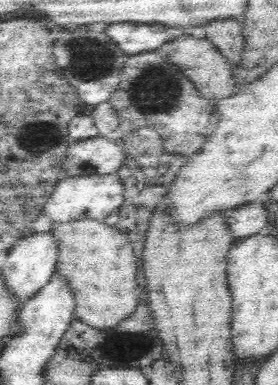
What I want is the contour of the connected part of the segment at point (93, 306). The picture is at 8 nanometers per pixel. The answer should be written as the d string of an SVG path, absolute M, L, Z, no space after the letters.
M92 219L55 222L50 232L58 247L55 270L66 279L74 295L76 318L92 328L114 328L135 311L140 262L123 233Z

